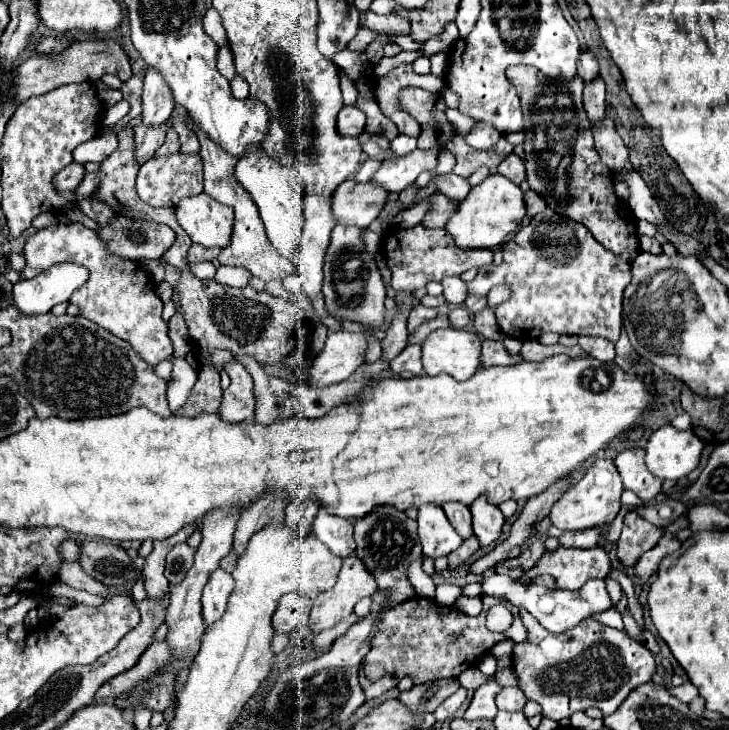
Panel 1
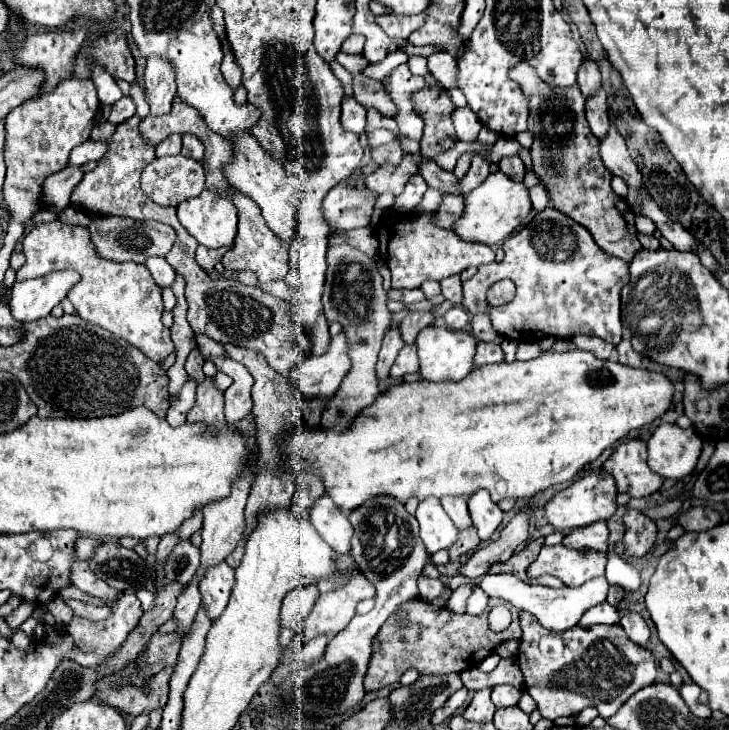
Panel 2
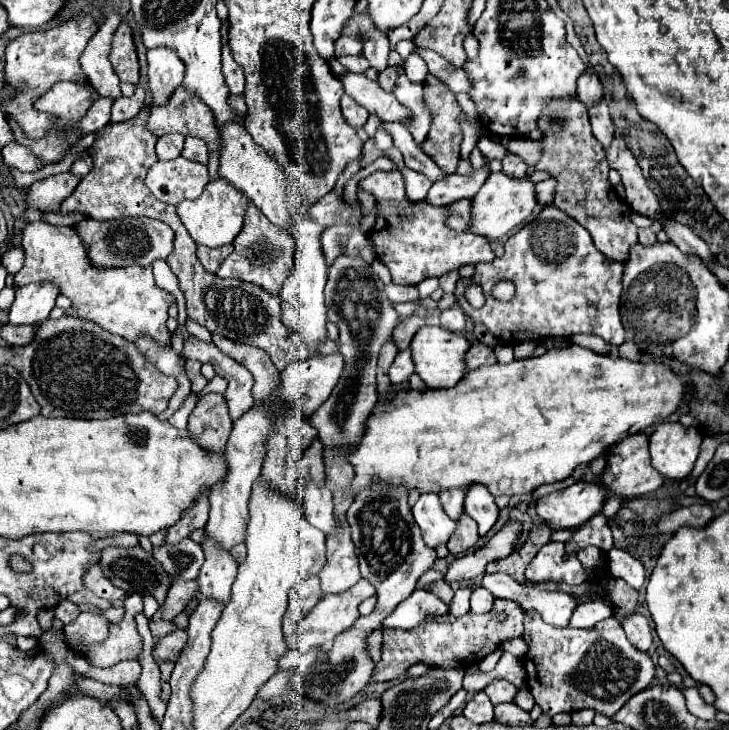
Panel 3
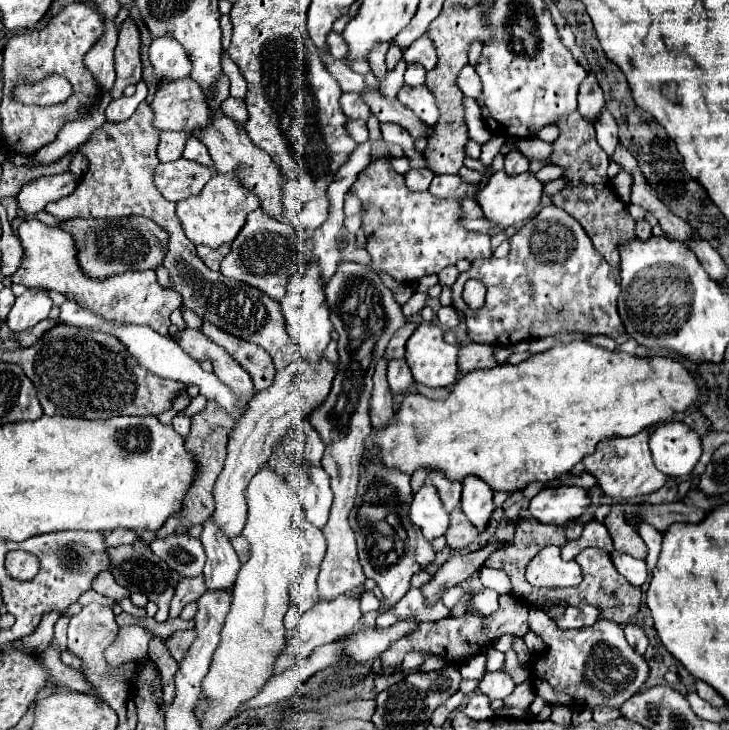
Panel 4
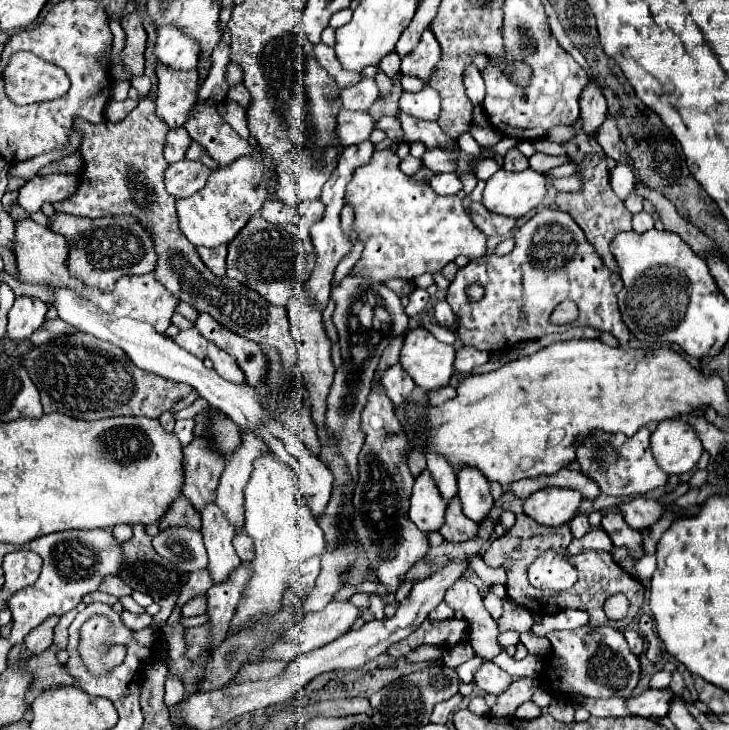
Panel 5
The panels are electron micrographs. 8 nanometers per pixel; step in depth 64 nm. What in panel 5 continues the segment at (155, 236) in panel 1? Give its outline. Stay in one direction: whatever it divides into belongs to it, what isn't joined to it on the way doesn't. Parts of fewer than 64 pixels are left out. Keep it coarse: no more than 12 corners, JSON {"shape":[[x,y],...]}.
{"shape":[[54,214],[70,274],[112,292],[156,266],[136,216]]}

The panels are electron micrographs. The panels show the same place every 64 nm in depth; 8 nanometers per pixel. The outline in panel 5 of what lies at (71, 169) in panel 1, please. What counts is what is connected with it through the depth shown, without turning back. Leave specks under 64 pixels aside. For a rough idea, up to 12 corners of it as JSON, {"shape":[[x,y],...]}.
{"shape":[[76,174],[36,176],[20,188],[18,204],[34,214],[78,188]]}

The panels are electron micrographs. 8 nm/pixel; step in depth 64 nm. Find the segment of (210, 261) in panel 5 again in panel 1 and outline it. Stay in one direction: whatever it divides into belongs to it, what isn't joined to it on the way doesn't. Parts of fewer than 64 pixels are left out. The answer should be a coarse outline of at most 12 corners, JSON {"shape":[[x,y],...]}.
{"shape":[[192,244],[188,262],[210,262],[216,256],[200,244]]}

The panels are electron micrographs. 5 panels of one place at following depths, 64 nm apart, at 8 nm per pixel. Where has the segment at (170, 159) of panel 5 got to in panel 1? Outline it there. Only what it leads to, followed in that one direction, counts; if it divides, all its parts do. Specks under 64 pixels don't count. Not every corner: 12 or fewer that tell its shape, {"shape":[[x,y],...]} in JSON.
{"shape":[[174,128],[166,132],[164,144],[156,156],[174,154],[180,150],[178,134]]}

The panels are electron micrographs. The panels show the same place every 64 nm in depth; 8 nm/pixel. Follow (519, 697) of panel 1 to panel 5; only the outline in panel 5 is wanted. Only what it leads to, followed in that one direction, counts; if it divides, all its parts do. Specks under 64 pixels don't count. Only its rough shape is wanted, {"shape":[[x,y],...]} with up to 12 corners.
{"shape":[[490,660],[474,676],[474,684],[492,696],[508,690],[512,676]]}

